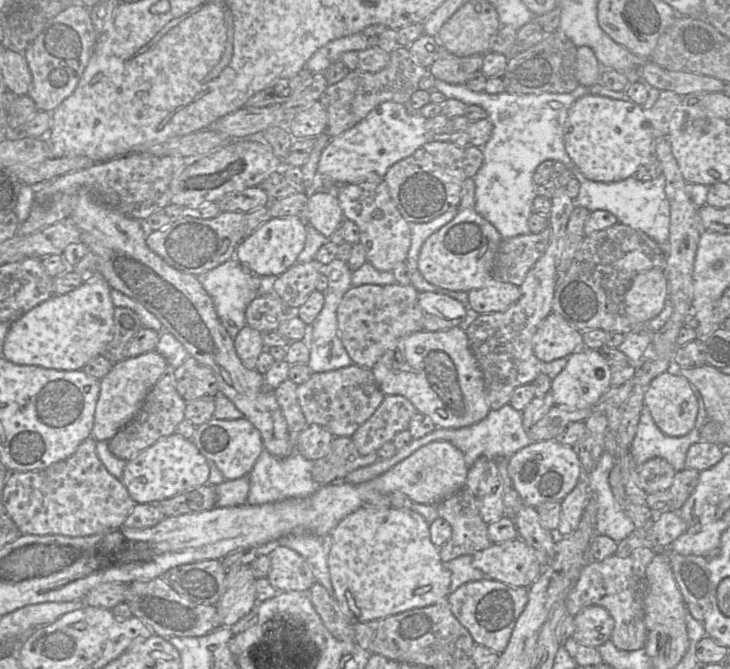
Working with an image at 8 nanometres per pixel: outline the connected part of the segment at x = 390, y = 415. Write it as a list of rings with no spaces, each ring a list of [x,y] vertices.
[[[385,396],[374,414],[350,437],[361,455],[376,453],[384,444],[390,443],[396,434],[408,430],[411,419],[417,414],[413,404],[403,396]]]

